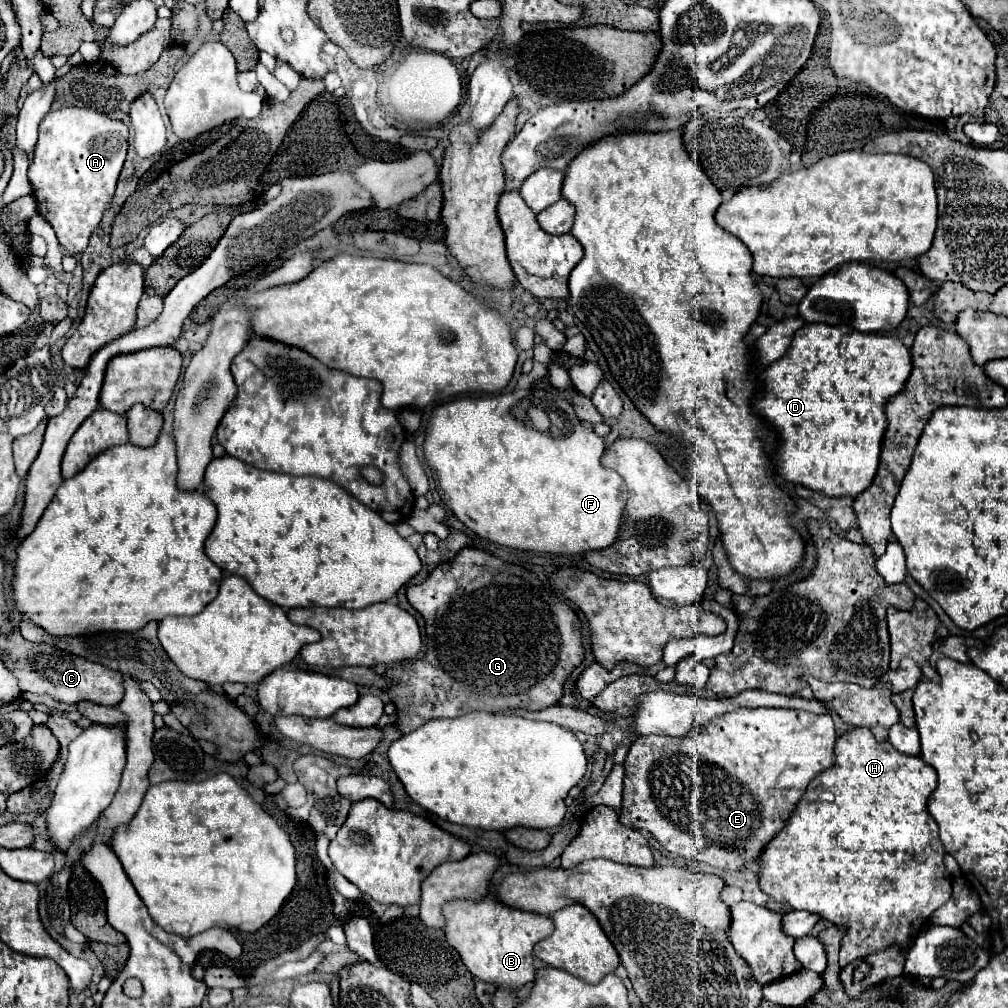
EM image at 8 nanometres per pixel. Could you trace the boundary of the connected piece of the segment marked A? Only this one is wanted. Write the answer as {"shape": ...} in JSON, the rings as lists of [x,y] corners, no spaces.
{"shape":[[[67,106],[57,112],[49,112],[39,124],[39,142],[35,146],[33,162],[29,166],[29,180],[33,186],[33,196],[37,200],[37,212],[53,226],[59,244],[71,254],[81,254],[93,230],[99,226],[103,212],[113,200],[117,178],[121,174],[125,152],[127,152],[127,126],[119,120],[111,120],[91,108]]]}

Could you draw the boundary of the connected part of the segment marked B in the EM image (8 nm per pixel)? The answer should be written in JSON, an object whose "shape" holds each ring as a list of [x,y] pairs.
{"shape":[[[491,894],[481,902],[447,902],[443,906],[443,916],[447,920],[447,942],[459,952],[463,964],[475,978],[507,990],[519,990],[535,980],[533,946],[553,932],[553,920],[549,916],[513,910],[499,904]]]}

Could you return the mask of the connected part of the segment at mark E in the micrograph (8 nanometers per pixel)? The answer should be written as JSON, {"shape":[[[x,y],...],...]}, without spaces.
{"shape":[[[743,708],[709,722],[701,730],[693,728],[685,738],[639,736],[623,764],[625,780],[619,820],[629,828],[647,830],[667,852],[687,860],[721,870],[743,870],[747,866],[759,870],[765,844],[785,828],[809,782],[835,764],[835,742],[837,734],[829,714],[817,716],[779,708]]]}

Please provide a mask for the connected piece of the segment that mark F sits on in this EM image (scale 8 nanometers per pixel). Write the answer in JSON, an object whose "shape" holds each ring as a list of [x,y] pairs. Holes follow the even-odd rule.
{"shape":[[[515,390],[511,394],[497,394],[497,396],[485,396],[485,398],[459,398],[453,402],[445,402],[433,410],[433,416],[427,426],[425,436],[425,458],[433,472],[432,478],[445,506],[453,510],[453,514],[470,530],[481,538],[487,538],[495,544],[519,548],[519,550],[531,550],[531,552],[547,552],[547,554],[559,554],[559,556],[575,556],[589,550],[603,550],[609,548],[617,536],[623,522],[623,508],[627,504],[627,488],[621,476],[601,464],[601,456],[605,452],[605,440],[597,436],[591,428],[585,428],[581,420],[575,416],[573,406],[561,398],[559,394],[551,394],[547,390]],[[535,424],[545,424],[545,430],[533,428]]]}

